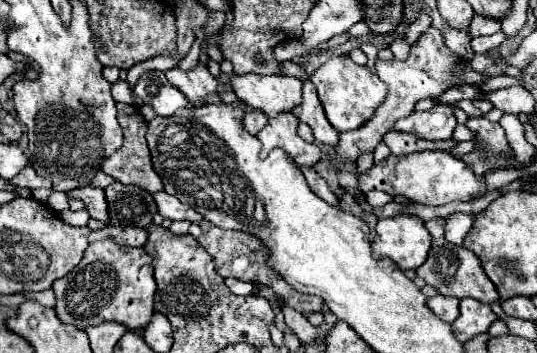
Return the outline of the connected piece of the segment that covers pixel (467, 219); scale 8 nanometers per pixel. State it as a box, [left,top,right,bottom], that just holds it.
[445,213,475,245]

